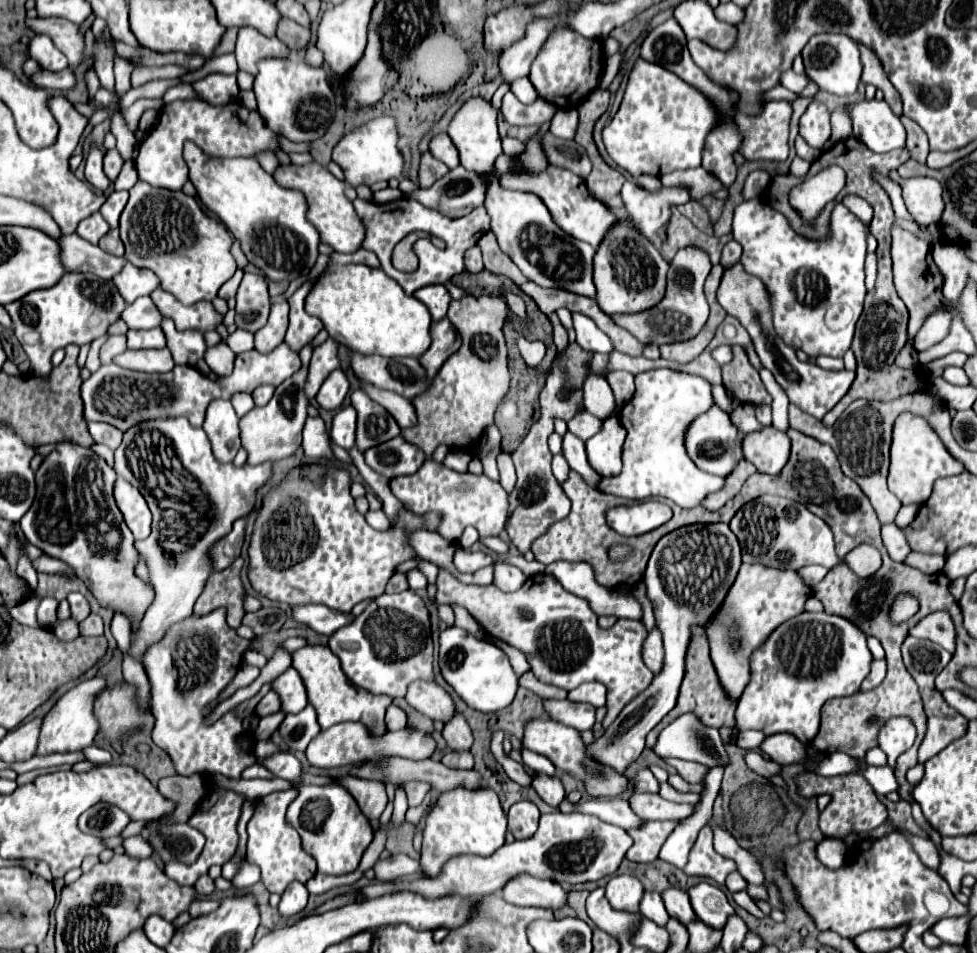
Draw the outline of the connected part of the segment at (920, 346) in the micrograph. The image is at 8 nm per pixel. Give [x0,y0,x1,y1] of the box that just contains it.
[916,310,950,352]

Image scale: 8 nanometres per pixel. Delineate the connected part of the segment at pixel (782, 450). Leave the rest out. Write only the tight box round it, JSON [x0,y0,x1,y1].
[742,425,791,474]

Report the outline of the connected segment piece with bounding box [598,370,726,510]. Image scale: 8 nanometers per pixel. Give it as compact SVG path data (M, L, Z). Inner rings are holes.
M648 370L638 374L636 392L620 410L620 422L628 432L622 456L624 468L618 476L601 480L598 490L638 501L666 497L686 510L702 506L708 494L724 488L726 478L700 470L688 456L684 440L692 420L712 406L712 384L698 374L674 370Z

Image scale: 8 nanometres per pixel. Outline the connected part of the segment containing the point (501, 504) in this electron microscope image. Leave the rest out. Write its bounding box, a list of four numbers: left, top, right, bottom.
[390,460,508,542]

